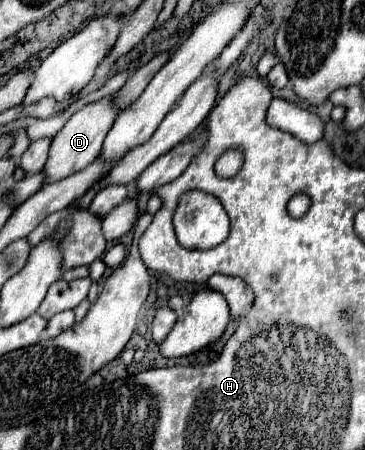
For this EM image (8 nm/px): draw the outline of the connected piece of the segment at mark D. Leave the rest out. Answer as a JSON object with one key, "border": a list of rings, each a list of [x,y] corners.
{"border":[[[104,97],[104,99],[96,101],[96,103],[84,105],[84,107],[78,109],[78,111],[68,119],[68,123],[56,133],[56,137],[52,139],[52,145],[50,145],[48,161],[46,161],[46,165],[44,165],[44,175],[46,175],[44,185],[62,181],[62,179],[70,177],[72,173],[82,171],[86,165],[90,165],[90,163],[100,155],[102,141],[104,141],[106,133],[110,131],[112,123],[114,123],[114,117],[118,117],[118,113],[110,113],[110,105],[106,105],[106,101],[110,101],[110,97]]]}

